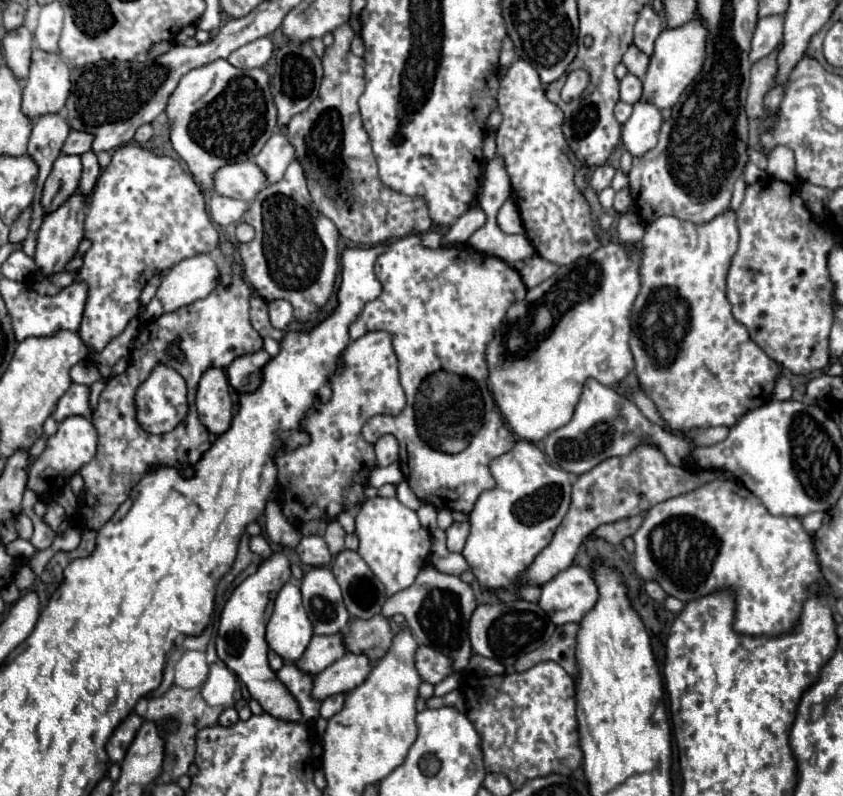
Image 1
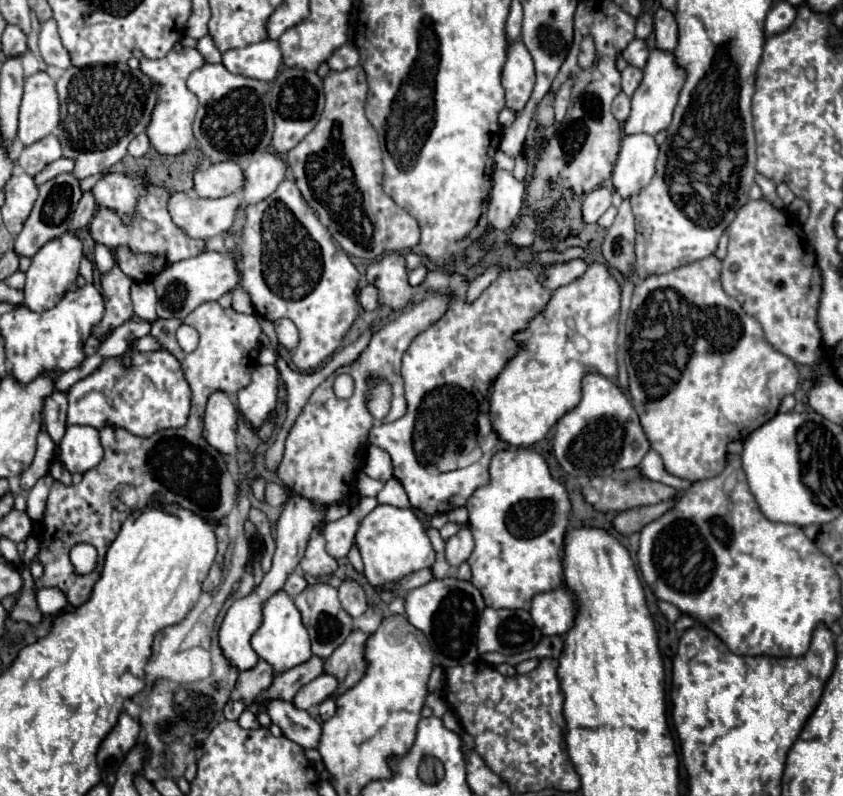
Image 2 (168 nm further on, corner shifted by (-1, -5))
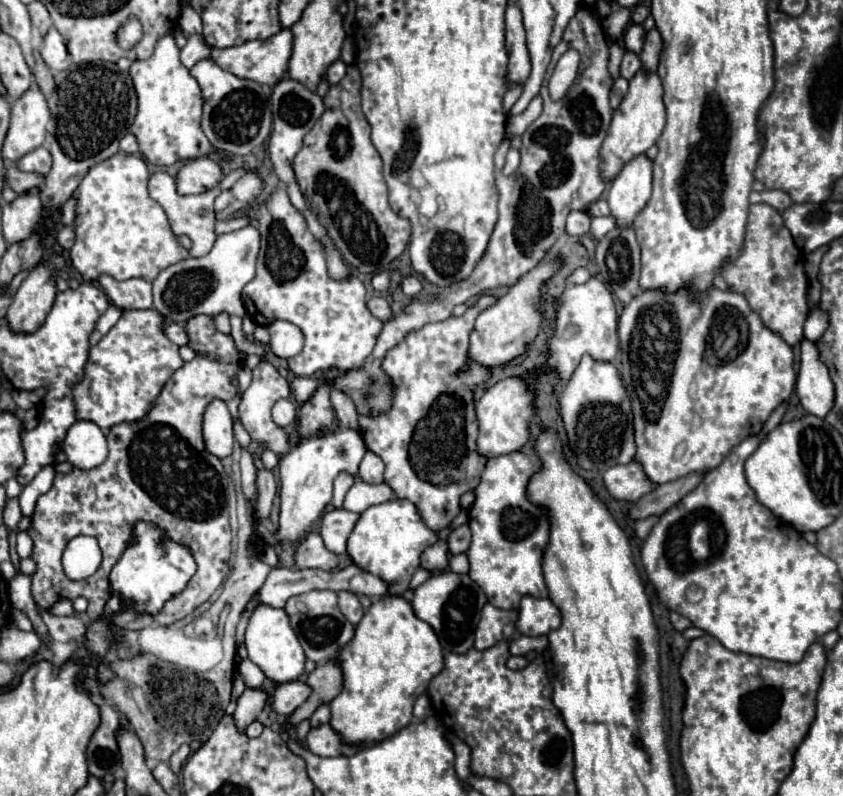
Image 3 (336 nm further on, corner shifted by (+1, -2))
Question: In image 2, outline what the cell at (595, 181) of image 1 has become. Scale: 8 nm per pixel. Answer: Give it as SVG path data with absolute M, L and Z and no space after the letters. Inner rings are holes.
M600 186L598 190L586 194L584 206L582 206L582 220L586 224L594 224L610 208L612 204L610 200L612 200L612 192L606 186Z

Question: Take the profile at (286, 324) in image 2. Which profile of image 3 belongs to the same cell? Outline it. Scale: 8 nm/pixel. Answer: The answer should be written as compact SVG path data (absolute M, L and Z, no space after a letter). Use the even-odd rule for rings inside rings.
M274 321L268 325L268 331L270 331L270 351L276 357L290 359L302 351L304 333L296 325L288 321Z

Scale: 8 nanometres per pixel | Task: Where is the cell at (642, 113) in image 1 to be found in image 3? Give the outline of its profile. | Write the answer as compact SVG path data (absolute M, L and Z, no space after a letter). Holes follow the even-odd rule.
M642 153L622 165L608 189L610 211L618 225L632 225L634 215L646 205L652 193L652 161Z

